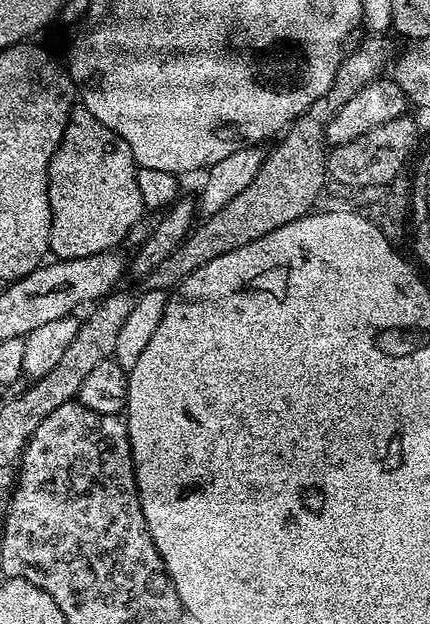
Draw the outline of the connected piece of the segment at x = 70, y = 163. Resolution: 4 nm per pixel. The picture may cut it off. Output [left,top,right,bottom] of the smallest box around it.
[48,107,146,260]

